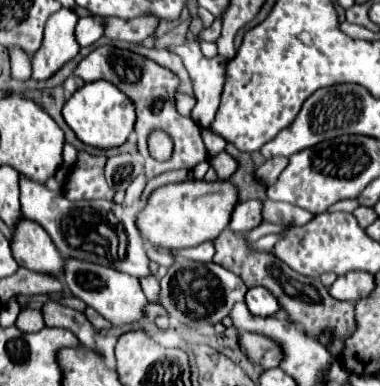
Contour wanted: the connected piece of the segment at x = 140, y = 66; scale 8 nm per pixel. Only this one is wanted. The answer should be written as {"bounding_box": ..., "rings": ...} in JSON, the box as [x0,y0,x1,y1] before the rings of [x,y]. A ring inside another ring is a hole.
{"bounding_box":[74,45,208,179],"rings":[[[102,45],[78,63],[78,67],[74,69],[74,75],[84,79],[86,83],[106,79],[106,81],[114,83],[116,87],[120,87],[132,99],[132,103],[136,105],[136,115],[138,115],[138,119],[136,119],[138,151],[144,157],[146,179],[152,179],[152,177],[156,177],[164,171],[172,171],[172,169],[192,171],[200,161],[206,161],[208,153],[206,153],[206,147],[204,147],[204,141],[202,141],[200,127],[192,119],[182,117],[176,111],[176,91],[180,87],[180,79],[170,69],[158,65],[156,61],[152,61],[148,57],[134,53],[134,51],[114,49],[112,45]],[[156,129],[170,135],[170,139],[174,143],[172,157],[168,161],[156,161],[148,151],[148,137]]]}

